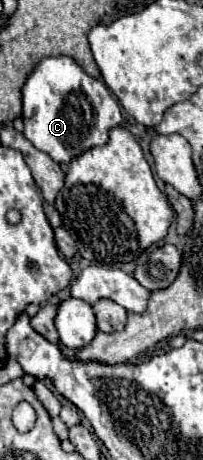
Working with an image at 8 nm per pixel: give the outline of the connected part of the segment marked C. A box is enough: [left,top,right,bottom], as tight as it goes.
[22,57,122,163]

